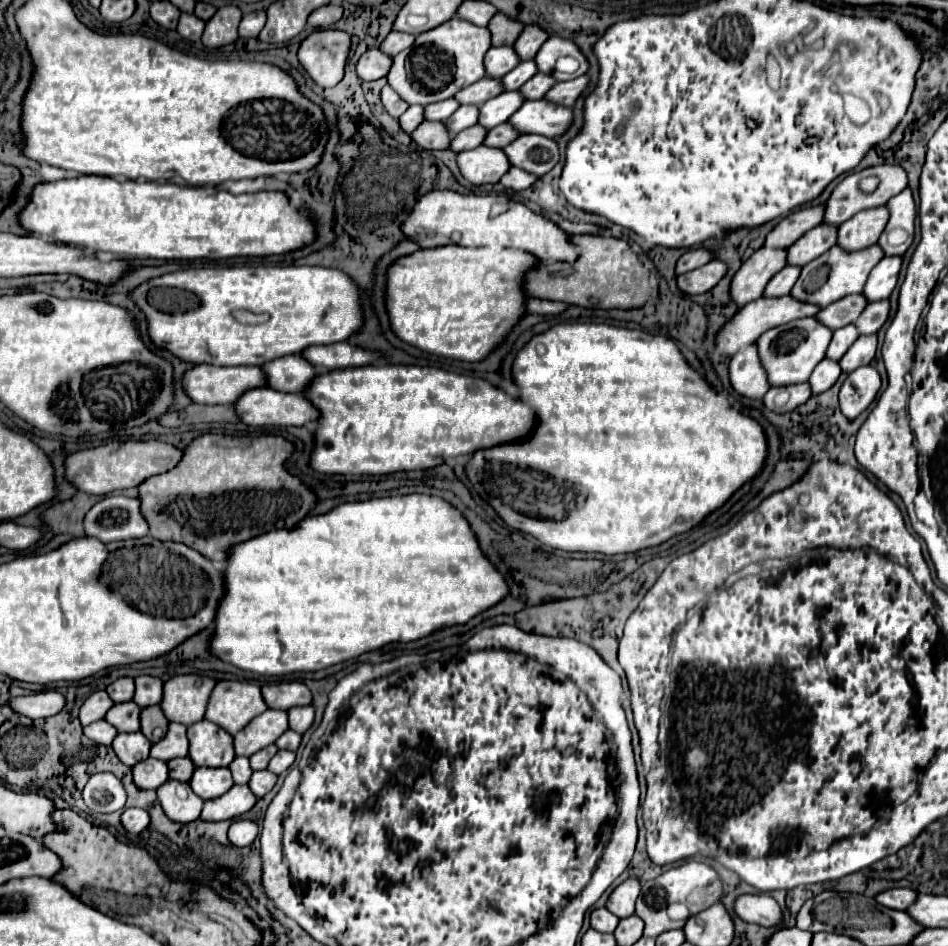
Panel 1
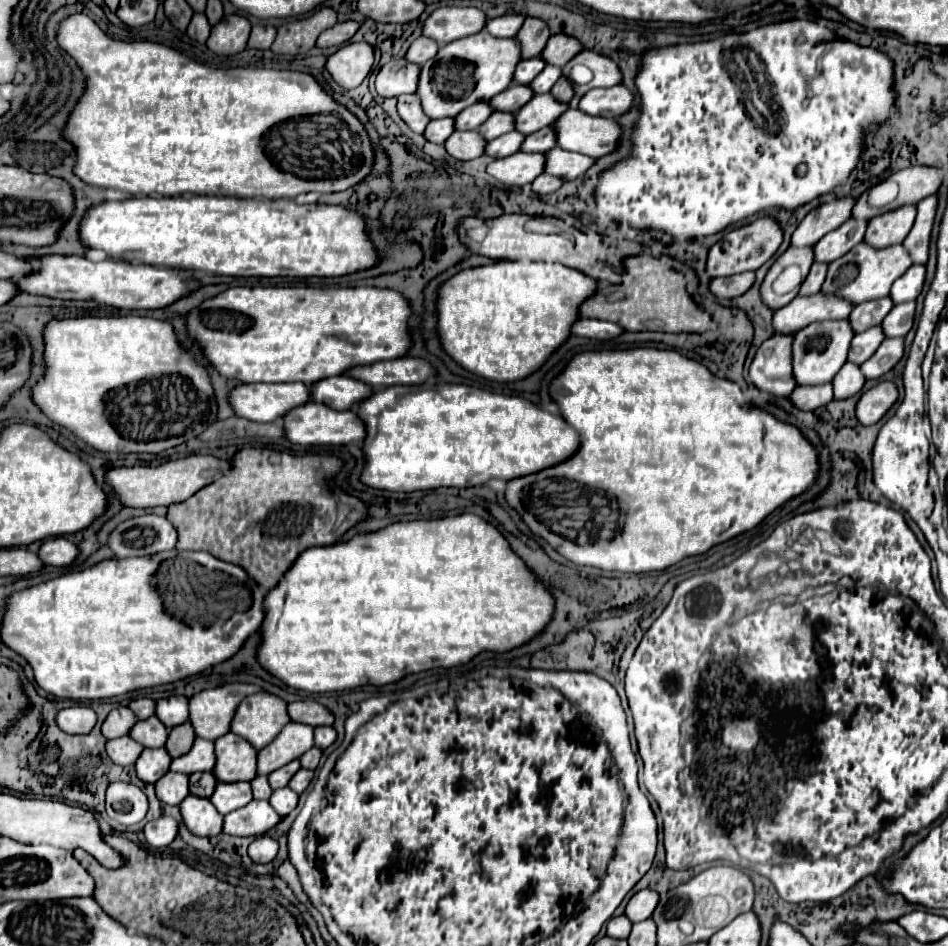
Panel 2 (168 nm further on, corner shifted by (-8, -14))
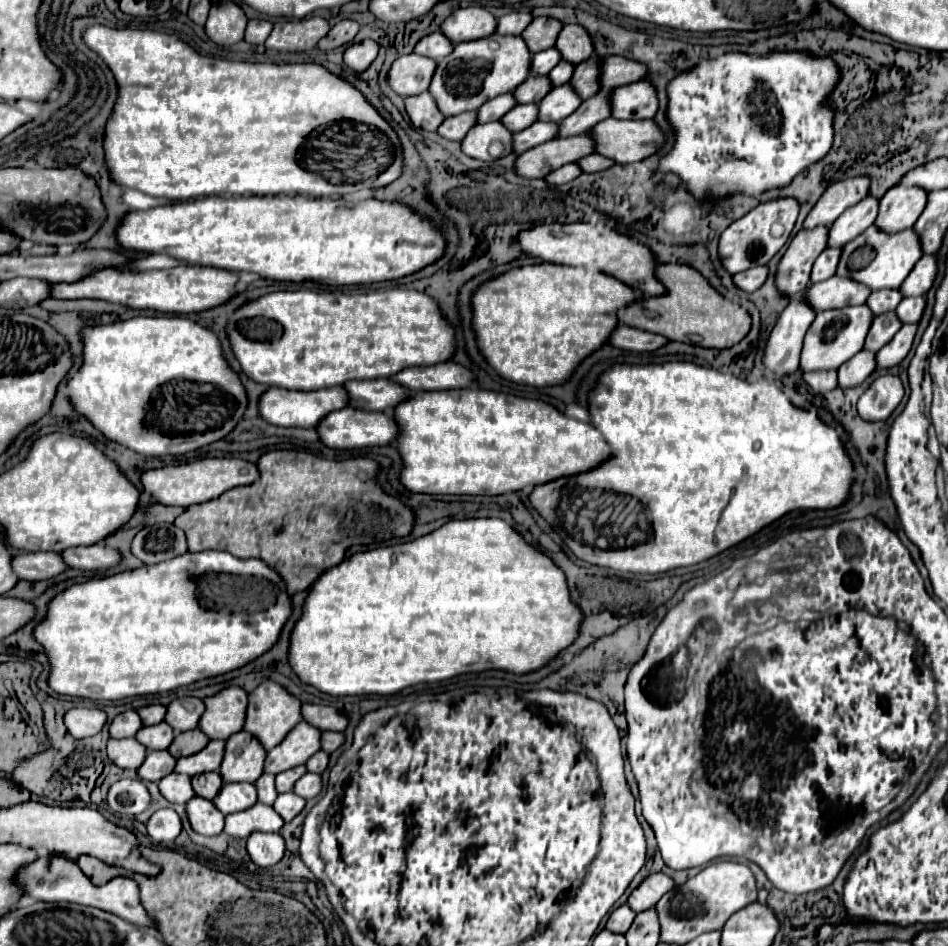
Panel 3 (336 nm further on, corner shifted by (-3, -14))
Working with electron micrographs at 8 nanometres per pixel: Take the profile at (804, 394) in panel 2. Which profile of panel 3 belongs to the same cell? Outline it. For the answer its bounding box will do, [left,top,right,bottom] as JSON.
[804,370,838,390]

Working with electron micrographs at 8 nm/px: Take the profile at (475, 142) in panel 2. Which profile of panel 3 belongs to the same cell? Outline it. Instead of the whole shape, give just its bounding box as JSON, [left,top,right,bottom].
[462,122,514,160]

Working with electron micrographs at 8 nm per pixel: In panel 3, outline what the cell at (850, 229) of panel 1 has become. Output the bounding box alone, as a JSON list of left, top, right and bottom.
[876,186,928,234]

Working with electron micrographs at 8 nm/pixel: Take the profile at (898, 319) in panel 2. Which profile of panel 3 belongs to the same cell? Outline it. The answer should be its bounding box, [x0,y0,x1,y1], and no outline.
[896,296,926,324]

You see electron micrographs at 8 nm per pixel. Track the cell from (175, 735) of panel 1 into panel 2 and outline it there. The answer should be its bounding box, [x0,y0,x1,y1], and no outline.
[169,738,215,774]

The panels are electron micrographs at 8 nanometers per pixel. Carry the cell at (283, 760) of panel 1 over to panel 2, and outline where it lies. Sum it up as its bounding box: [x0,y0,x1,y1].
[287,768,313,794]

